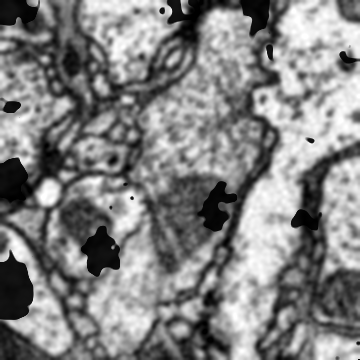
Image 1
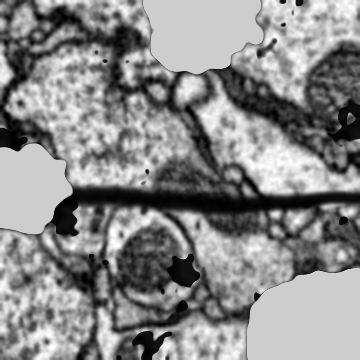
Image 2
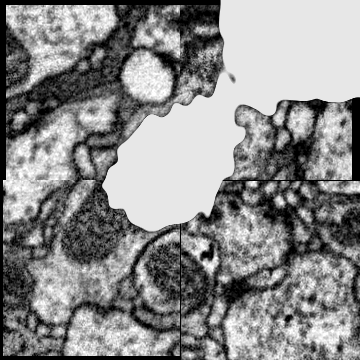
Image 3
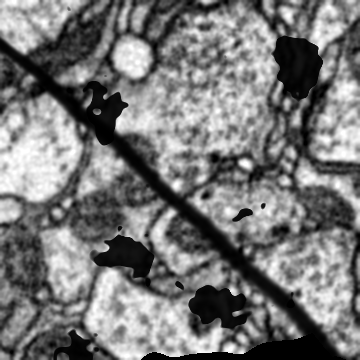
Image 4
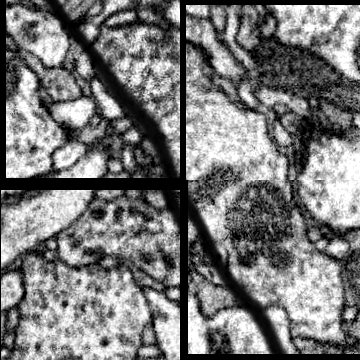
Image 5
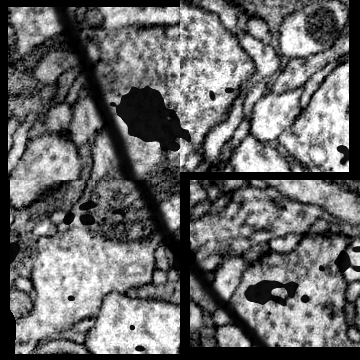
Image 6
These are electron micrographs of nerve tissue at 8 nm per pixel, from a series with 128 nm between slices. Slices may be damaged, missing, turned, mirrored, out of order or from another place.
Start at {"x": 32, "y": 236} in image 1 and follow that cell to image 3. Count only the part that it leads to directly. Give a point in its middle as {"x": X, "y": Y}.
{"x": 193, "y": 323}

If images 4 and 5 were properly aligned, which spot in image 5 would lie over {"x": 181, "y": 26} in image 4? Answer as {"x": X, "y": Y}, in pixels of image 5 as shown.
{"x": 159, "y": 52}

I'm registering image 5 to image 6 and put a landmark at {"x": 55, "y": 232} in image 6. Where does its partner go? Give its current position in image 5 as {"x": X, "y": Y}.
{"x": 327, "y": 247}

